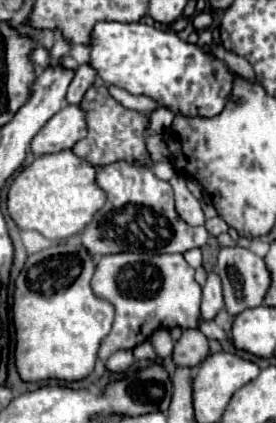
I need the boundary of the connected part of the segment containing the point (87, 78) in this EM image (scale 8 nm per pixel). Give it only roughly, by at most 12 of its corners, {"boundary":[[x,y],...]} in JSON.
{"boundary":[[83,63],[67,91],[69,103],[79,103],[95,83],[97,71]]}

